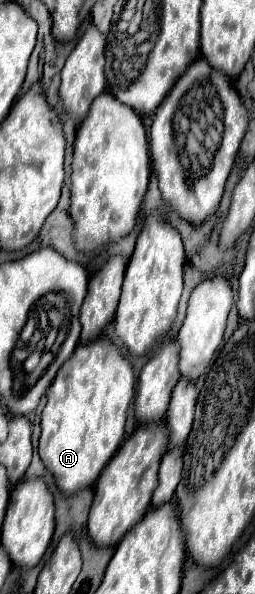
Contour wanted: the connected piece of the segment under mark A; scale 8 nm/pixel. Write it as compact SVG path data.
M99 336L93 344L79 344L73 356L63 364L47 390L47 404L41 416L41 438L39 438L39 456L45 468L55 476L57 486L65 494L75 494L83 488L95 484L99 472L111 460L115 450L123 442L127 408L135 394L135 376L131 362L121 356L119 348L109 342L107 336Z

